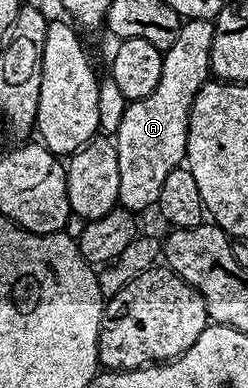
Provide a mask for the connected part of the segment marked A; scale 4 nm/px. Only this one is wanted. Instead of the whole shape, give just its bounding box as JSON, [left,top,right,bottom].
[116,17,214,211]

